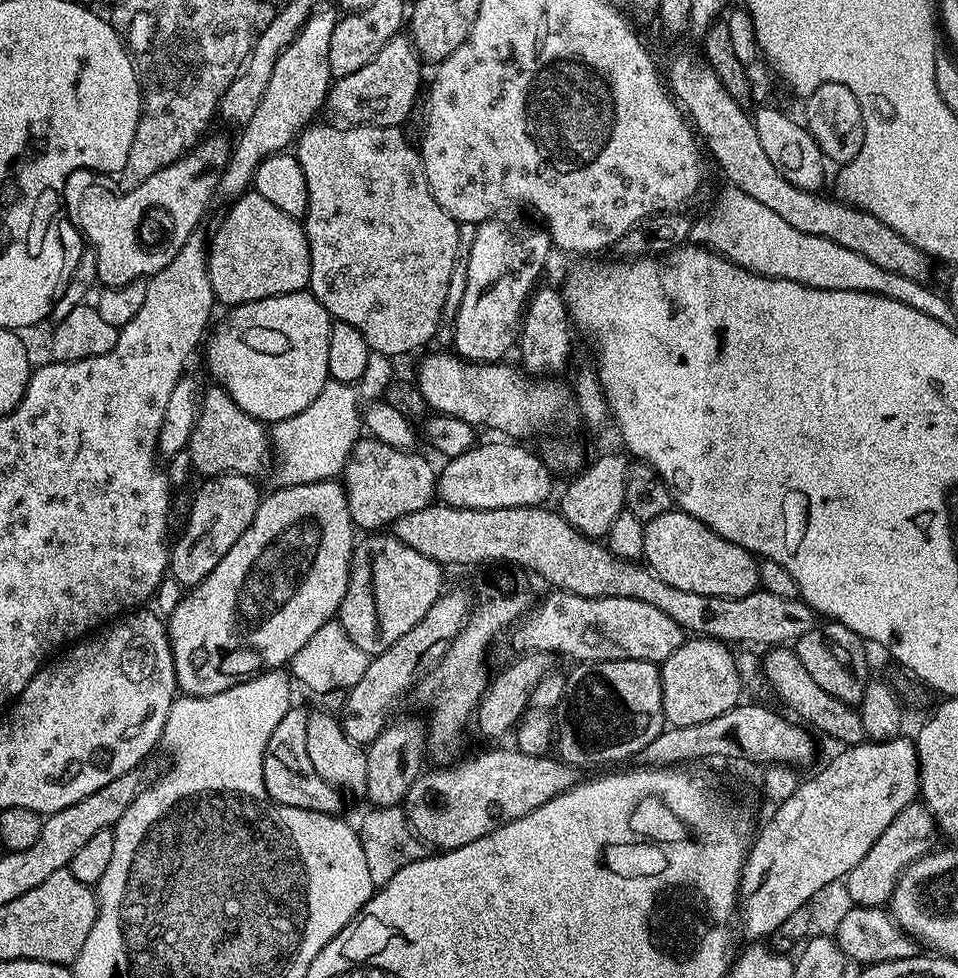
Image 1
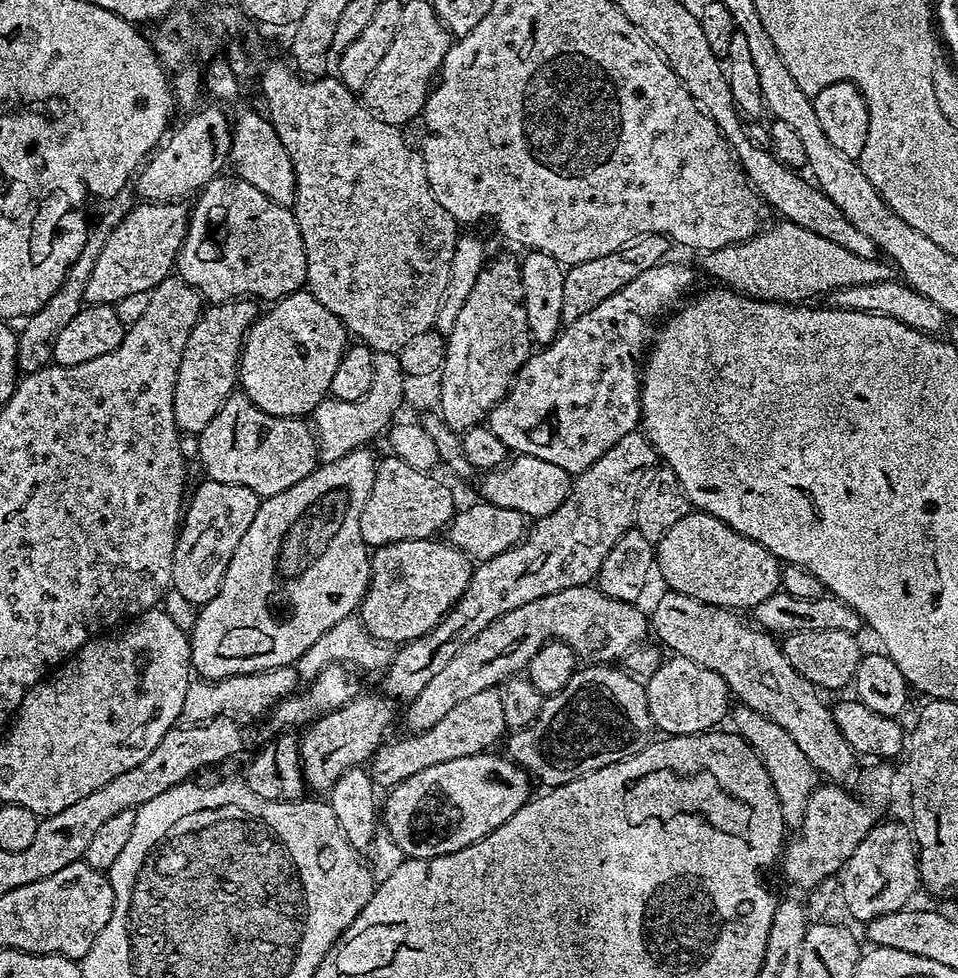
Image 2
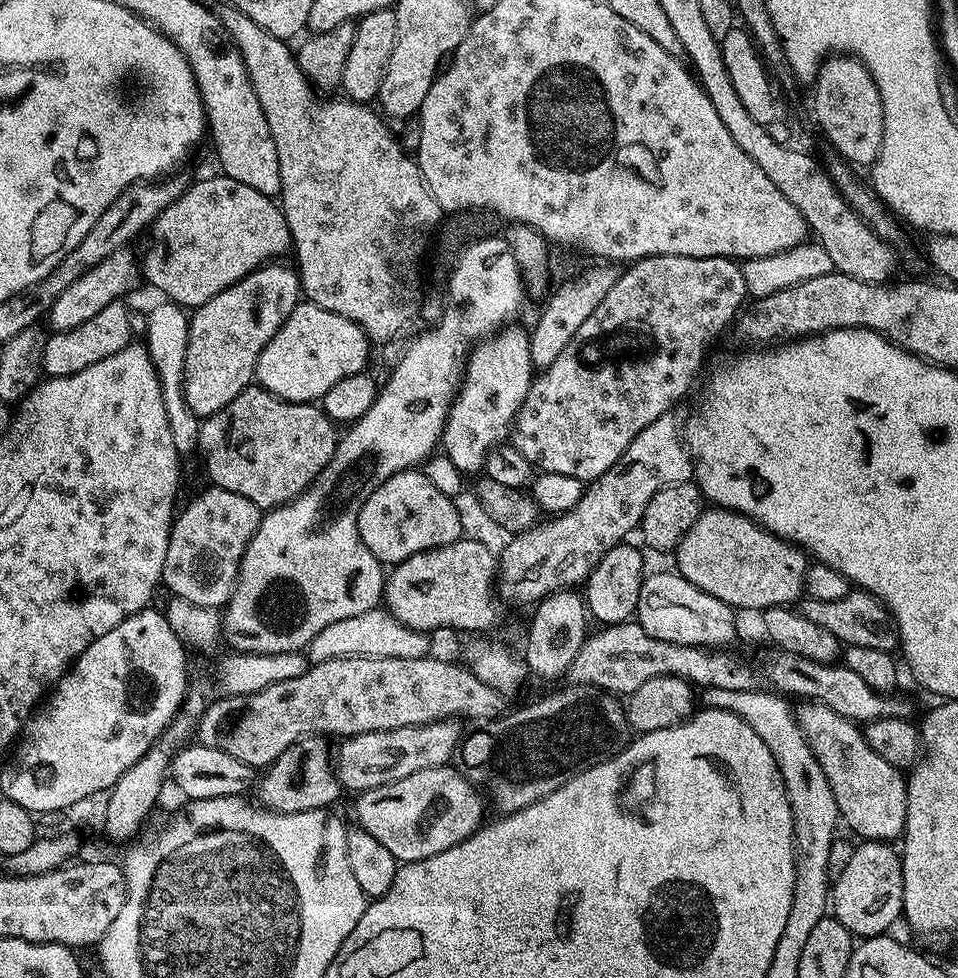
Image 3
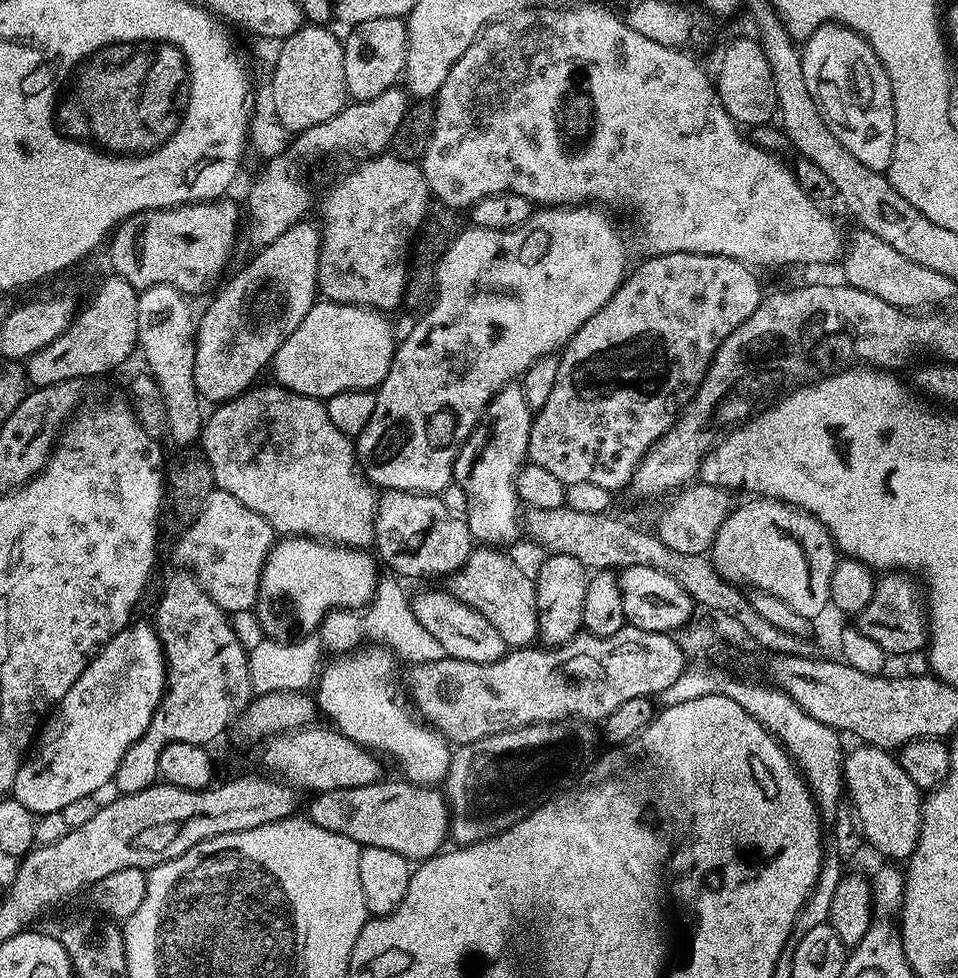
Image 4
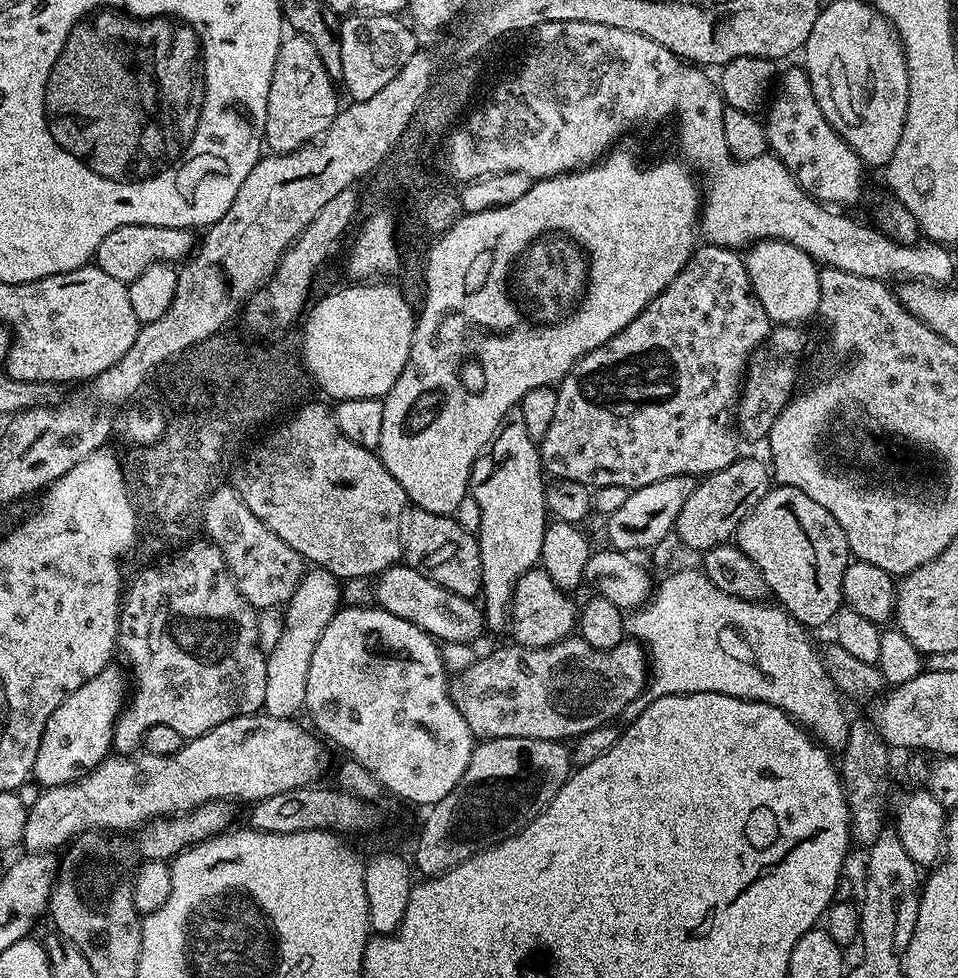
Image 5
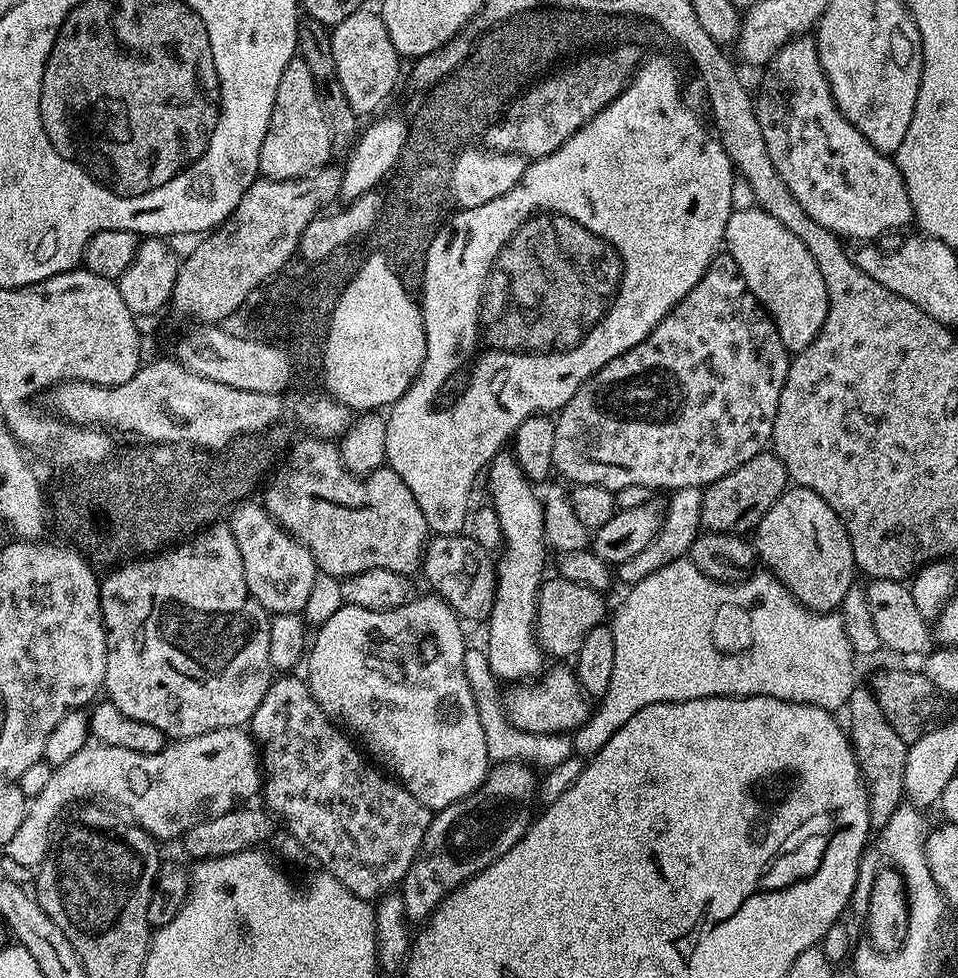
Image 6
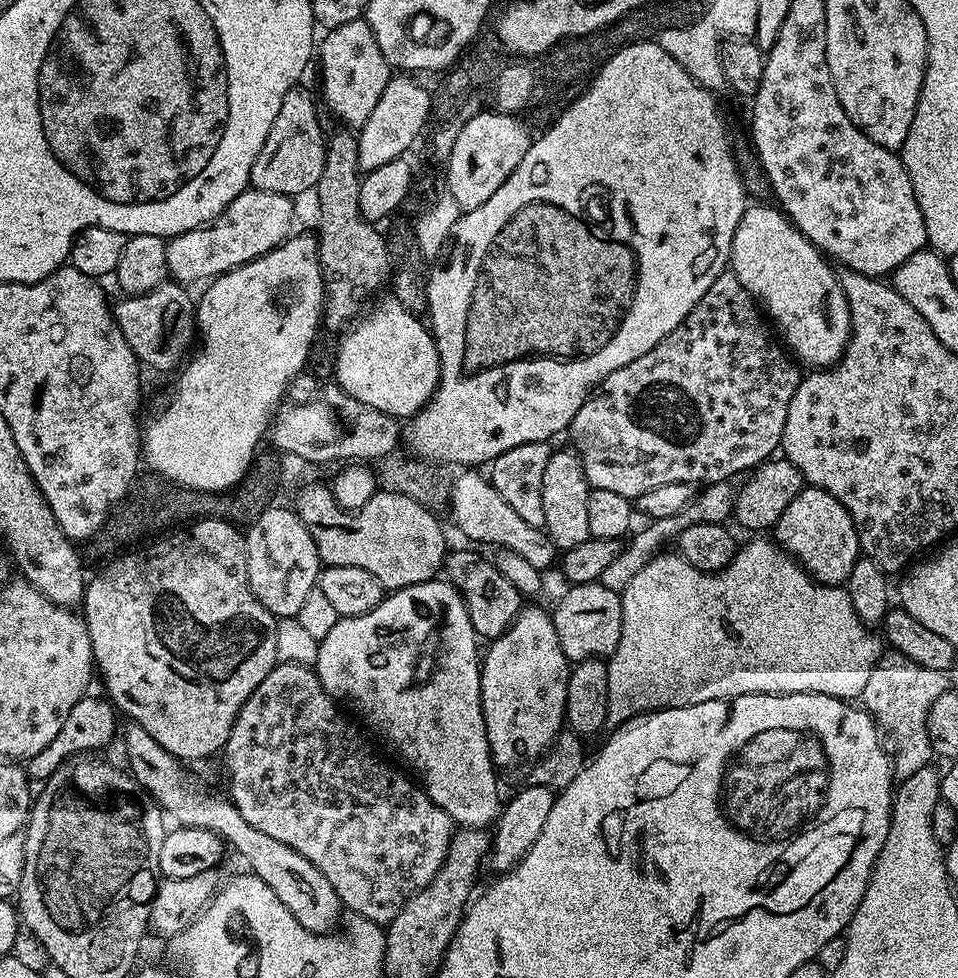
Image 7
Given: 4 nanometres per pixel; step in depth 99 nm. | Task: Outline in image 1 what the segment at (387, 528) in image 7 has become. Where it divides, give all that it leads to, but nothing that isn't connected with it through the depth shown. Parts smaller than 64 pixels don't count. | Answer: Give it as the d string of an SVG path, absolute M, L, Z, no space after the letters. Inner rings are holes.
M219 386L205 387L200 397L200 413L196 416L196 425L188 439L187 450L192 460L191 467L201 472L201 477L225 476L228 472L236 472L239 476L259 477L263 470L264 463L270 460L270 432L261 421L255 420L230 394L226 389Z

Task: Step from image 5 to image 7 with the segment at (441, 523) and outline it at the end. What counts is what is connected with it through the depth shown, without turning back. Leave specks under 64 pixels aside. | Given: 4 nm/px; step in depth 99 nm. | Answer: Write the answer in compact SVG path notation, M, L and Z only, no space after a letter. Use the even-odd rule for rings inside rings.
M449 551L443 571L448 583L459 590L477 637L484 639L485 636L485 641L494 641L512 625L512 619L521 610L522 597L514 585L498 572L491 559L483 560L476 552Z

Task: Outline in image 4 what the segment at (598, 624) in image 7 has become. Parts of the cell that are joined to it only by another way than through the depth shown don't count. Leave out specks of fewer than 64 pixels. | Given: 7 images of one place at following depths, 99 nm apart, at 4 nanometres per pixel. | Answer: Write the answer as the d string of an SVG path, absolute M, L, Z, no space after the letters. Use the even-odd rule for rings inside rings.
M492 546L473 547L463 566L447 577L446 588L454 598L478 610L478 614L482 614L482 618L502 634L505 645L526 648L538 636L536 585L529 573L527 576L510 557L500 552L503 551Z

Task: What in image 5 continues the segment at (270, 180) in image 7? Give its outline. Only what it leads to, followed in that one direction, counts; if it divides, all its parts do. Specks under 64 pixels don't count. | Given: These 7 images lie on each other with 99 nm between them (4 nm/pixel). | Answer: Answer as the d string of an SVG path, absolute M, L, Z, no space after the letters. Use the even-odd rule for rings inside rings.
M285 35L274 62L274 78L270 78L270 94L266 102L264 142L272 154L296 152L323 136L334 122L342 101L336 97L334 77L322 66L318 50L306 38Z

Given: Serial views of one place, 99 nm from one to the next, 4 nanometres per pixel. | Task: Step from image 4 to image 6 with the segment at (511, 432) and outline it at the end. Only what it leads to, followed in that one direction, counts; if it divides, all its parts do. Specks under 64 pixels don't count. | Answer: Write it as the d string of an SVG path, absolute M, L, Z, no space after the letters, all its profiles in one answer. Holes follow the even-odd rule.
M502 450L486 469L488 476L488 492L492 495L490 504L495 508L501 530L504 535L502 551L499 553L496 565L496 601L490 610L486 627L488 627L488 644L486 651L490 658L490 670L494 670L497 681L500 682L528 682L539 677L545 671L545 653L540 651L540 644L536 640L536 618L538 615L538 601L540 586L546 579L544 573L544 506L541 497L536 497L533 481L527 480L518 466L516 457L511 451Z

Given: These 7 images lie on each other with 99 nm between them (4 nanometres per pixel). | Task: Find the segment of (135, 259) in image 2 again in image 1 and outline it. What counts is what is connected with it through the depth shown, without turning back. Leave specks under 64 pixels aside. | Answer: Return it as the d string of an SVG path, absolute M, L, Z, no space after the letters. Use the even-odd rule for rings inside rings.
M224 136L206 139L201 139L191 151L173 160L170 166L160 168L134 190L123 194L92 184L93 173L87 170L66 178L62 193L64 206L96 251L96 280L101 285L117 288L158 274L158 270L165 268L170 258L182 250L186 238L201 227L200 219L212 195L217 195L220 174L230 159L230 140Z

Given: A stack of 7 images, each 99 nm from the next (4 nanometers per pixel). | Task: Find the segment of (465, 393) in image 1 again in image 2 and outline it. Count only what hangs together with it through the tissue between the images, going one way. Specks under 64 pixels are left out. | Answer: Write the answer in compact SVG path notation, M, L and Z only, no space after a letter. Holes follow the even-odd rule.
M665 262L650 270L642 270L634 282L610 294L610 298L598 302L598 306L582 314L582 318L567 321L551 344L533 351L527 362L516 371L507 394L488 414L488 429L505 444L509 453L532 455L554 463L571 474L585 472L594 466L594 462L598 462L598 458L602 458L602 454L606 454L606 450L610 450L618 438L637 431L641 423L642 361L650 347L652 323L656 319L659 321L691 284L692 272L686 265Z

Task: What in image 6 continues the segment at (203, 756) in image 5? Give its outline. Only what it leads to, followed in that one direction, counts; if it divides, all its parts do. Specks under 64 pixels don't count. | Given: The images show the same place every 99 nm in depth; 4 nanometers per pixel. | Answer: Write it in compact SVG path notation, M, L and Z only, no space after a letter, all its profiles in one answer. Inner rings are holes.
M243 727L210 730L206 734L190 736L187 740L176 740L169 743L158 754L138 754L134 750L126 750L122 746L110 746L99 742L89 743L70 762L55 765L50 774L50 782L46 787L28 801L26 818L22 818L22 826L10 838L10 842L2 850L8 860L20 872L35 873L42 866L50 847L48 827L61 819L65 810L71 809L77 802L92 802L99 798L109 805L117 804L129 812L131 819L140 825L142 830L151 834L157 842L183 837L198 822L206 822L210 818L218 818L218 814L226 814L241 802L248 802L252 795L262 788L262 756L258 751L257 741L251 731Z

